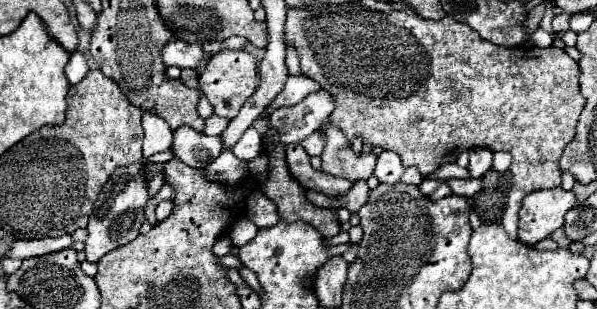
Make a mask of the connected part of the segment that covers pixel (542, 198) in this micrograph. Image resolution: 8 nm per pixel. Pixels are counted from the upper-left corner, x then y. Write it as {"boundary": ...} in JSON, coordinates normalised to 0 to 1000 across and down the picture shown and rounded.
{"boundary":[[[941,608],[898,615],[874,647],[868,777],[894,796],[945,731],[948,686],[965,660],[965,634]]]}

